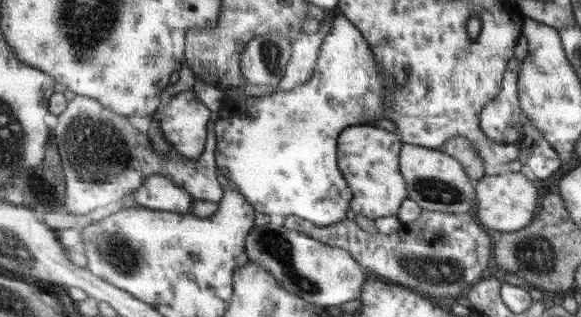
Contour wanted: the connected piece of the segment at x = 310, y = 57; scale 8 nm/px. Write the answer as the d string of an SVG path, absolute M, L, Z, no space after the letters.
M325 20L321 30L314 34L303 32L299 40L292 43L293 51L289 64L286 65L286 74L277 85L277 91L291 91L300 83L309 81L314 75L318 57L325 37L327 37L332 20Z

